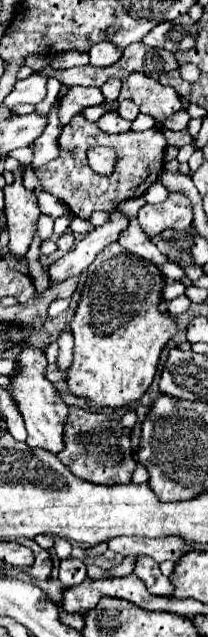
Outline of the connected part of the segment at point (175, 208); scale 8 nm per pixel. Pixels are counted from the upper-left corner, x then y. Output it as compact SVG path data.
M170 192L166 202L158 206L148 204L148 210L140 210L138 222L150 238L164 230L186 230L192 224L190 200L183 194Z

